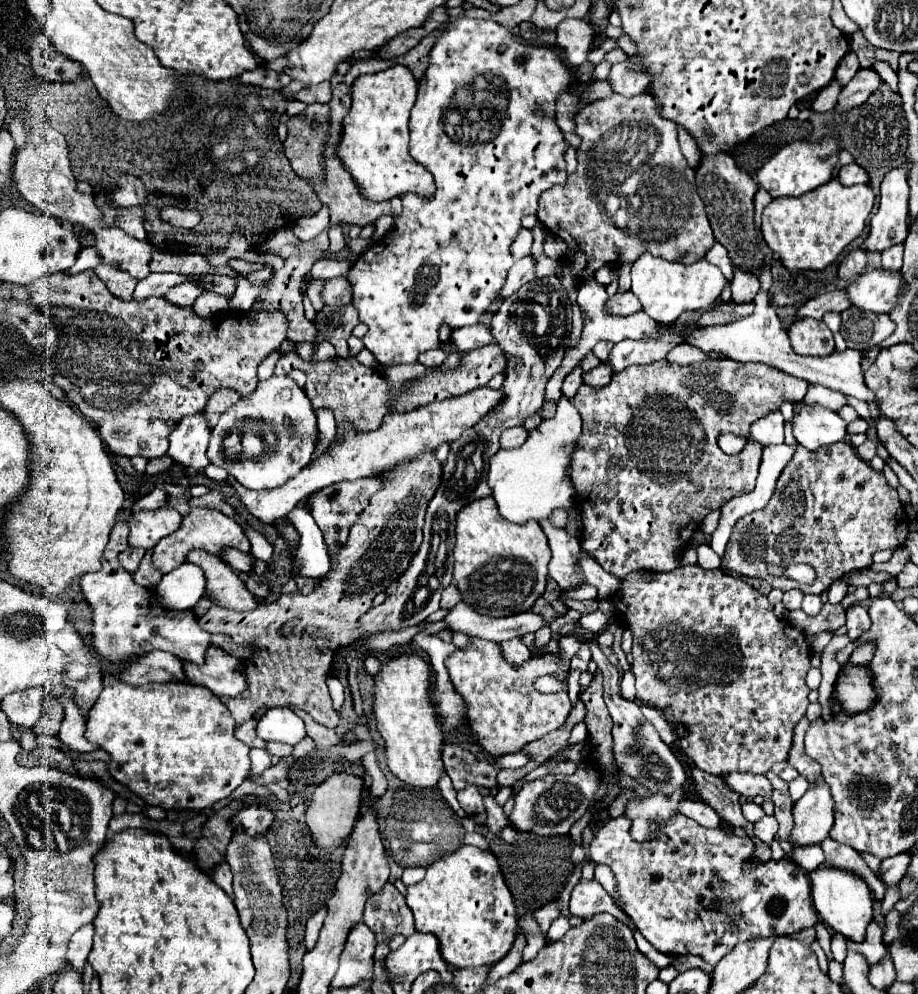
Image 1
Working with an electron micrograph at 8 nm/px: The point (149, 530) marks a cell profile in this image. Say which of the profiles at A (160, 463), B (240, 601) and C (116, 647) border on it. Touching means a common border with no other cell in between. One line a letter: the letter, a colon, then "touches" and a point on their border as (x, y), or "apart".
A: apart
B: apart
C: touches (129, 532)

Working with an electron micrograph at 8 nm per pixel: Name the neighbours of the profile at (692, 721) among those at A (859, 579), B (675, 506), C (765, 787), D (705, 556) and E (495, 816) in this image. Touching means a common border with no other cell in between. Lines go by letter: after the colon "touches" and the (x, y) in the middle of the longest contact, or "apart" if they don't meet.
A: apart
B: touches (668, 571)
C: touches (744, 771)
D: touches (707, 568)
E: apart

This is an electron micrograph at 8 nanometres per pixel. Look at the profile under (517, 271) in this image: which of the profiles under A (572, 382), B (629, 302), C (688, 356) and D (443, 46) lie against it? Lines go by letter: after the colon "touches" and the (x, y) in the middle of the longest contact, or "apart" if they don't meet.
A: apart
B: apart
C: apart
D: touches (506, 278)

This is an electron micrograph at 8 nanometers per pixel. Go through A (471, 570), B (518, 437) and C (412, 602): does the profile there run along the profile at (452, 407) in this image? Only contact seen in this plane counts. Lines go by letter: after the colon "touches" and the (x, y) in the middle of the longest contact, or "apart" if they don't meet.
A: apart
B: apart
C: touches (481, 417)

